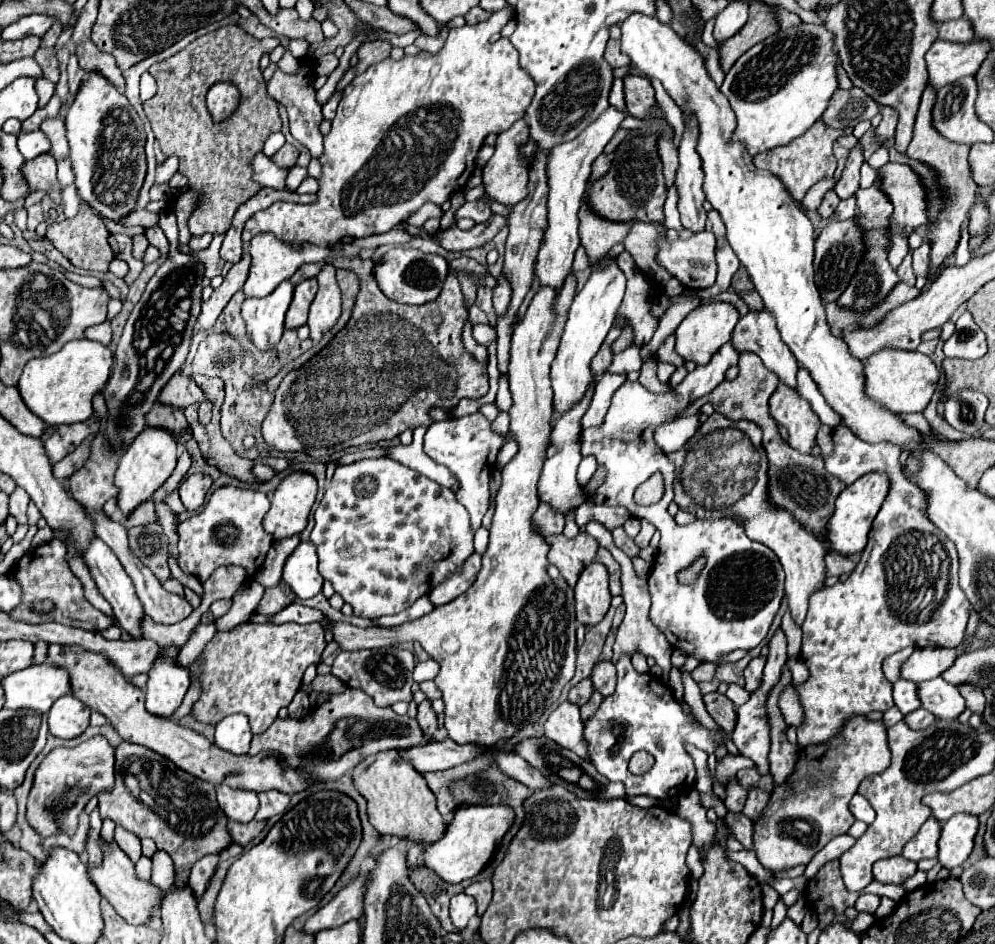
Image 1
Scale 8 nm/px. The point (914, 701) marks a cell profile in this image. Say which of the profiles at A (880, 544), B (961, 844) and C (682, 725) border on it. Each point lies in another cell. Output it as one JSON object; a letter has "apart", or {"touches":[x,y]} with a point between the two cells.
{"A":{"touches":[892,695]},"B":"apart","C":"apart"}

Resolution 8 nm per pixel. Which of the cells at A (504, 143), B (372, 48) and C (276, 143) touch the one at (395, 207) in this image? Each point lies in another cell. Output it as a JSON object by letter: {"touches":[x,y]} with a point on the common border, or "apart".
{"A":{"touches":[511,125]},"B":{"touches":[365,70]},"C":"apart"}

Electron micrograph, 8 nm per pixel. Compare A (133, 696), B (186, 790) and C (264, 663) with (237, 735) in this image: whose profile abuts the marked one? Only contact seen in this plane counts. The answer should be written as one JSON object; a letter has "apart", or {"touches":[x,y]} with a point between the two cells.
{"A":{"touches":[229,752]},"B":"apart","C":{"touches":[238,713]}}

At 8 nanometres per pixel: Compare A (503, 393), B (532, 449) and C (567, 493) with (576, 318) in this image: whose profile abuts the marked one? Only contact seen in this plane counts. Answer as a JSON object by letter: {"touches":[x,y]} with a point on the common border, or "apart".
{"A":"apart","B":{"touches":[556,352]},"C":{"touches":[577,401]}}

